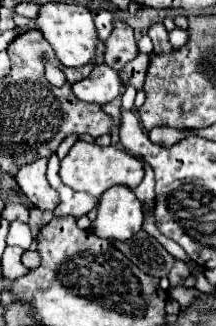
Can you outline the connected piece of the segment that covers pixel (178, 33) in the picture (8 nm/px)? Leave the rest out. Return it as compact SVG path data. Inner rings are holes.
M173 28L171 32L169 32L169 42L171 42L171 46L175 48L175 50L179 50L179 48L183 48L187 42L189 42L189 30L183 30L183 28Z

